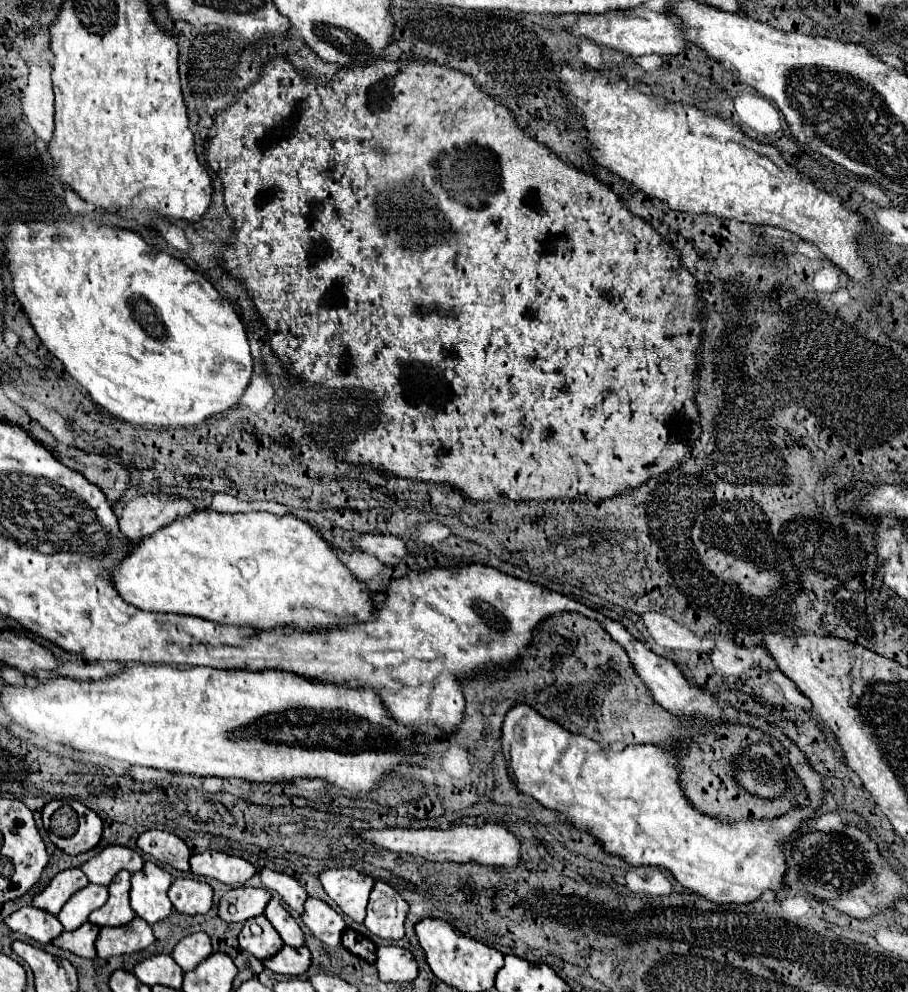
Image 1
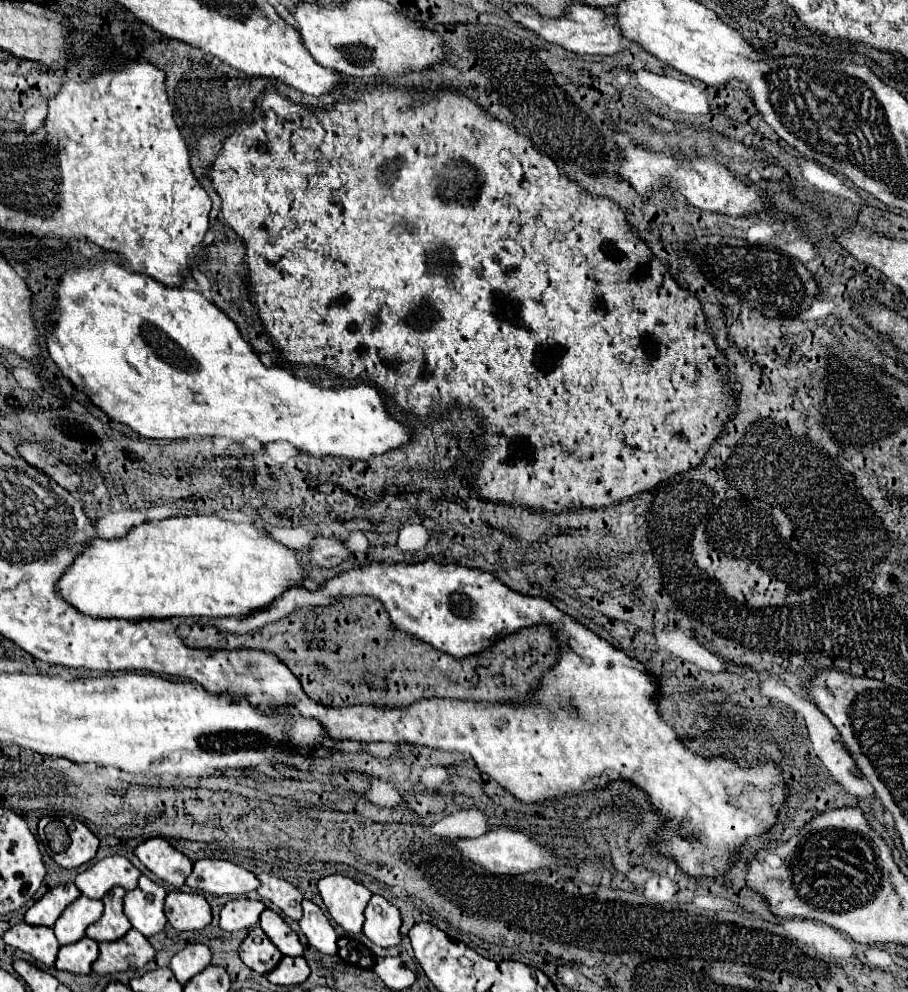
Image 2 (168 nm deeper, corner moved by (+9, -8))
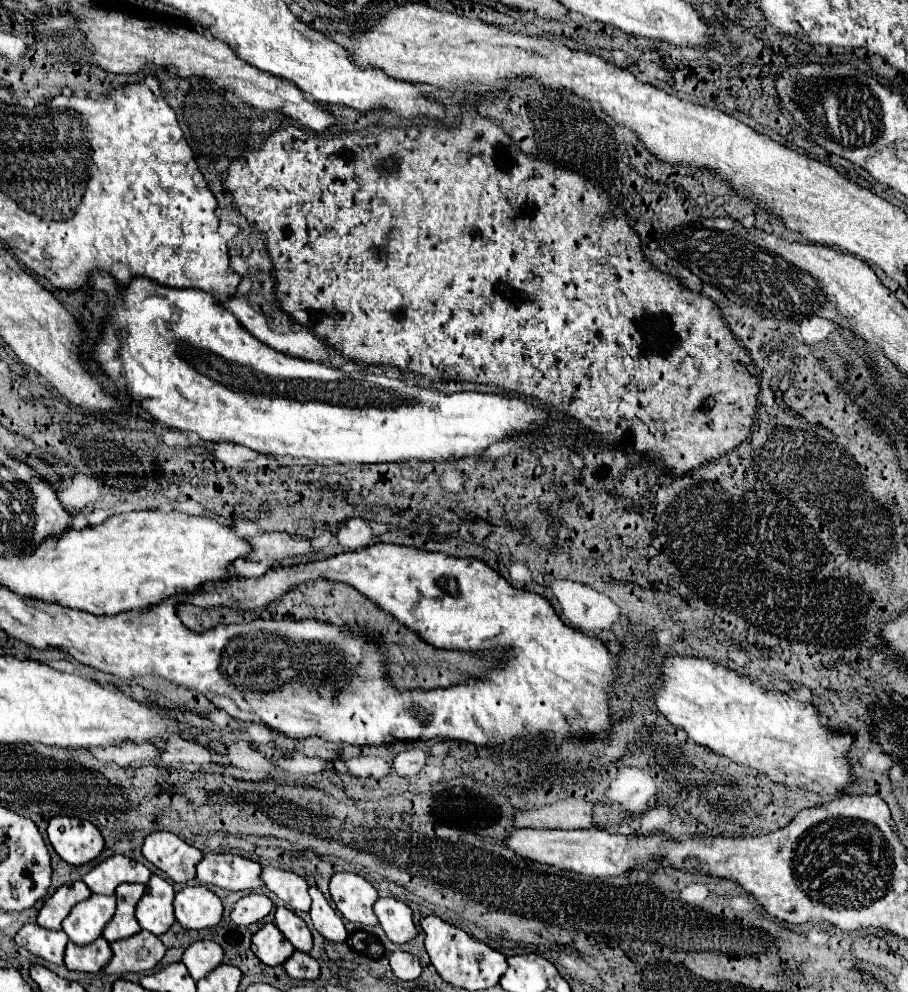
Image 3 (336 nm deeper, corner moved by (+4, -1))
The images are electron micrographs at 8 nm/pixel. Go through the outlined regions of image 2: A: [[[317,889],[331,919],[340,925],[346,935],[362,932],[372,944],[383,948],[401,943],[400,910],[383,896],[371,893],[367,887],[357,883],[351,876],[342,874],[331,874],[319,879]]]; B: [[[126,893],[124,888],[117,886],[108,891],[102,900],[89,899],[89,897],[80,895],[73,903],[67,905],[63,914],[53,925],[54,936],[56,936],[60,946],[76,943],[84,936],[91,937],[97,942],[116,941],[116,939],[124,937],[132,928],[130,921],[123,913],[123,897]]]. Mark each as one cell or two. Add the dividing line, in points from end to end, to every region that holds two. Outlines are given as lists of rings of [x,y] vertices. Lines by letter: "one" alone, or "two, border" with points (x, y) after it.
A: two, border (372, 893), (363, 911), (362, 931)
B: two, border (101, 900), (103, 911), (85, 930), (85, 935)

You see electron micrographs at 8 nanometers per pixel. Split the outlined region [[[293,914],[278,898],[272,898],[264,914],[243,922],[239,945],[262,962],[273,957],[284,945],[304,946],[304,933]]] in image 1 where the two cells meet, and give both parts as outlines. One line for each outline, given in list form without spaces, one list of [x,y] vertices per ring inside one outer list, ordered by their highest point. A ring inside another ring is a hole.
[[[272,898],[269,901],[264,914],[267,920],[271,922],[271,925],[273,925],[275,931],[279,933],[284,945],[296,948],[304,946],[304,933],[294,919],[294,913],[278,898]]]
[[[265,914],[244,921],[242,928],[238,935],[239,945],[259,961],[270,959],[284,946],[279,933],[275,931]]]

